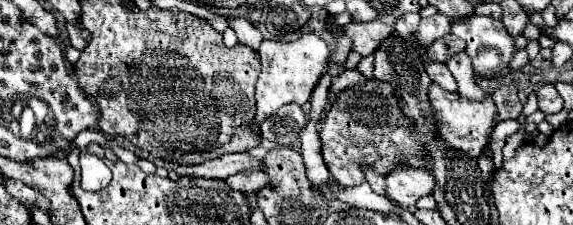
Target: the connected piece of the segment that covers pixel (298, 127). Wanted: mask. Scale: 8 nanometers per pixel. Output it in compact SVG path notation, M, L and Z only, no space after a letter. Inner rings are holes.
M283 106L271 118L267 118L267 122L263 122L261 138L279 146L299 148L299 136L305 124L307 120L299 106Z

